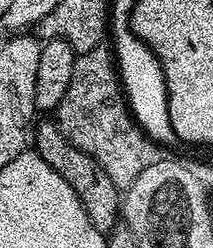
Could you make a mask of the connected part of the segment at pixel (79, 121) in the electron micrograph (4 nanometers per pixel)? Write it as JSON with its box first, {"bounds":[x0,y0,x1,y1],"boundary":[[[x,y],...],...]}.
{"bounds":[57,44,147,192],"boundary":[[[100,44],[76,57],[73,80],[69,80],[65,100],[59,105],[57,121],[63,135],[81,152],[93,156],[109,172],[109,180],[113,180],[120,192],[125,192],[147,166],[144,145],[147,135],[131,115],[114,53],[105,47]]]}

